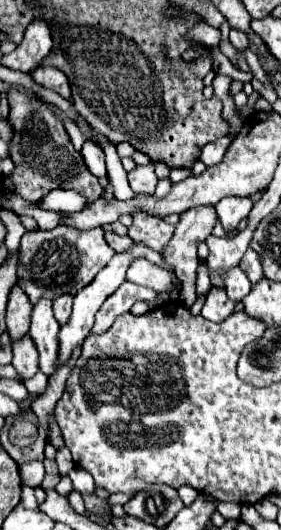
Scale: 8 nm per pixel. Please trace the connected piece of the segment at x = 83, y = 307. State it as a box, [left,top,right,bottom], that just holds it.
[58,243,162,365]

